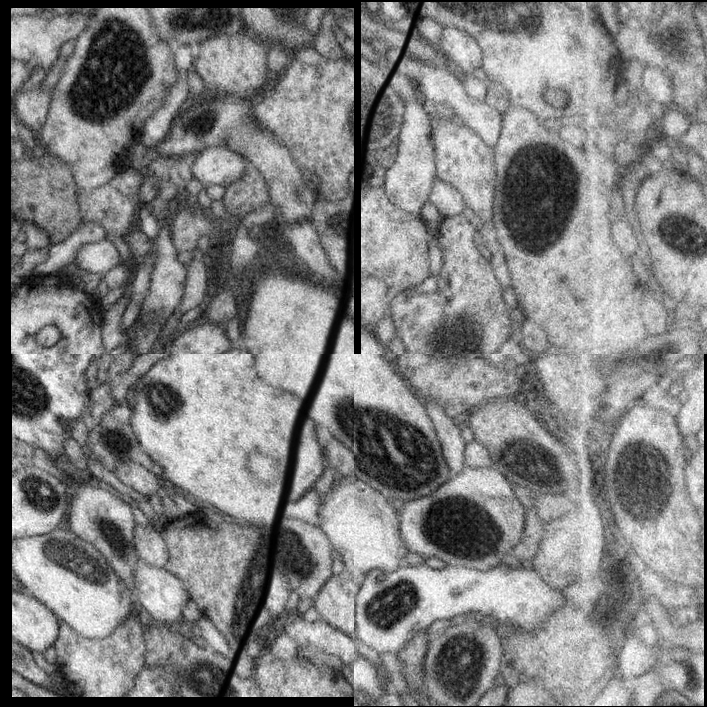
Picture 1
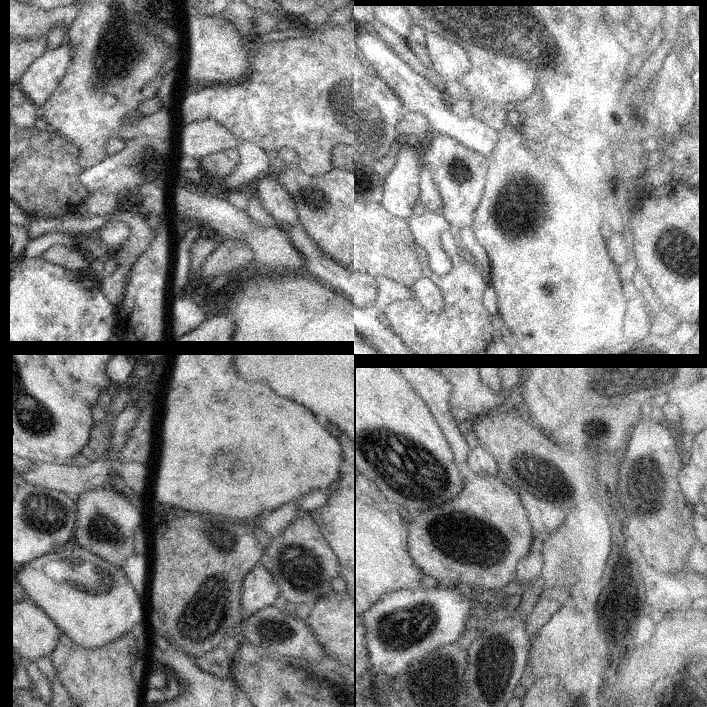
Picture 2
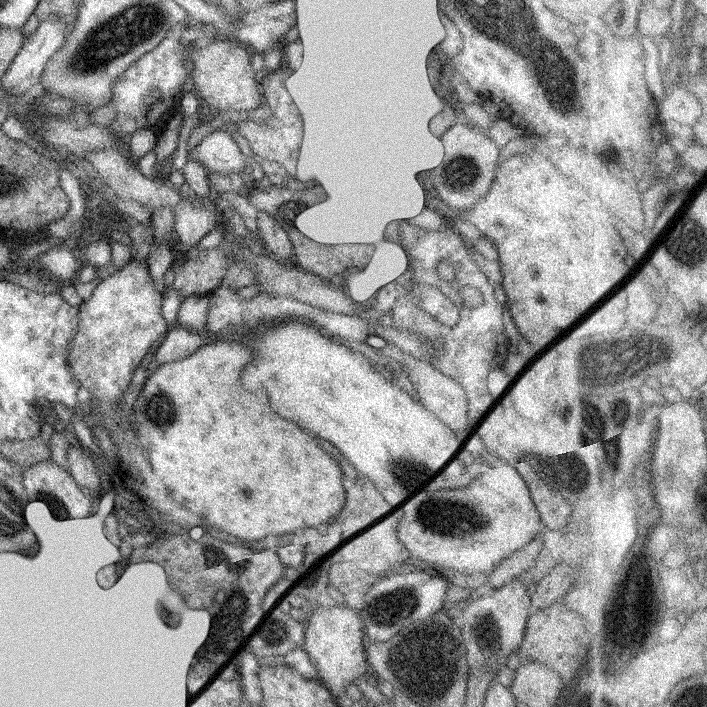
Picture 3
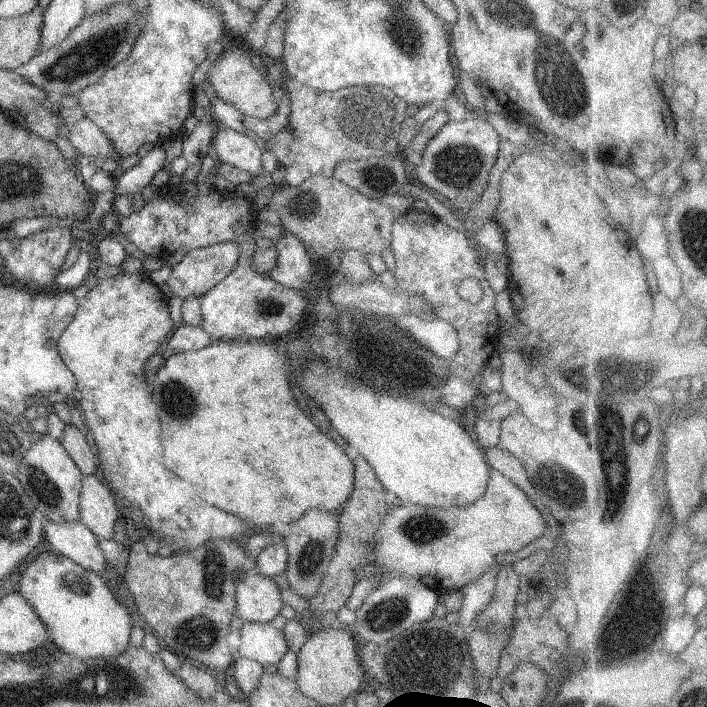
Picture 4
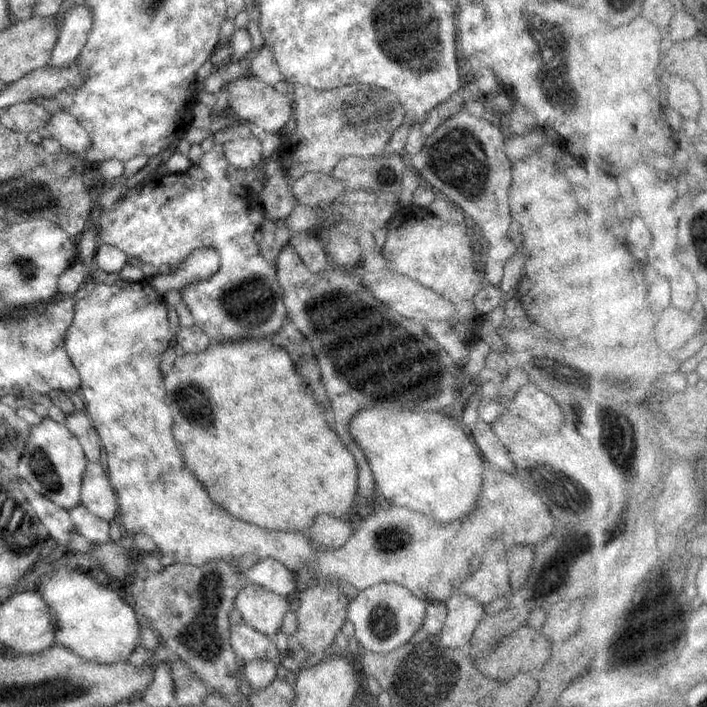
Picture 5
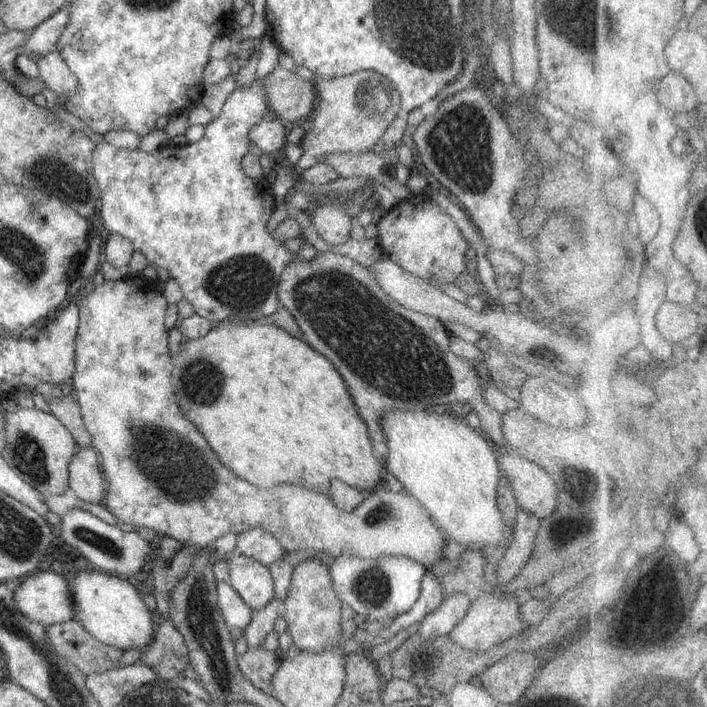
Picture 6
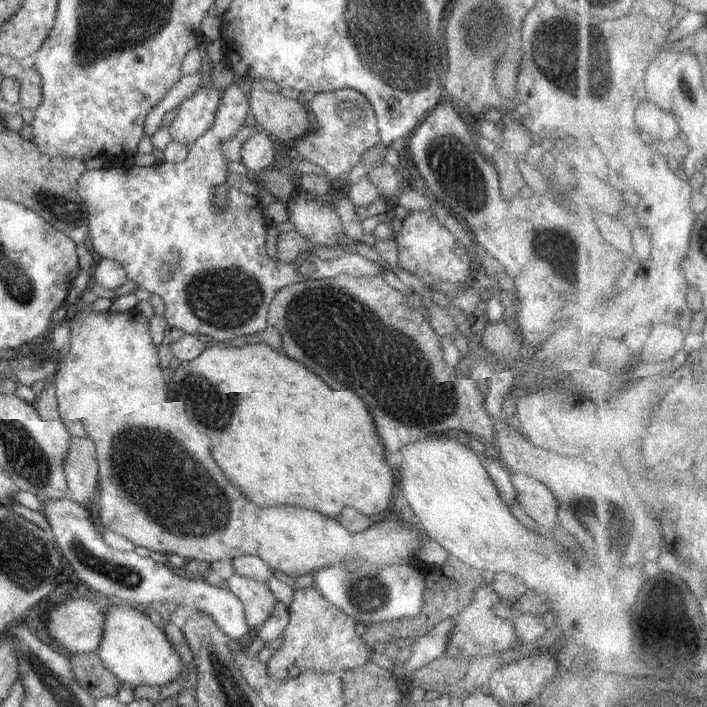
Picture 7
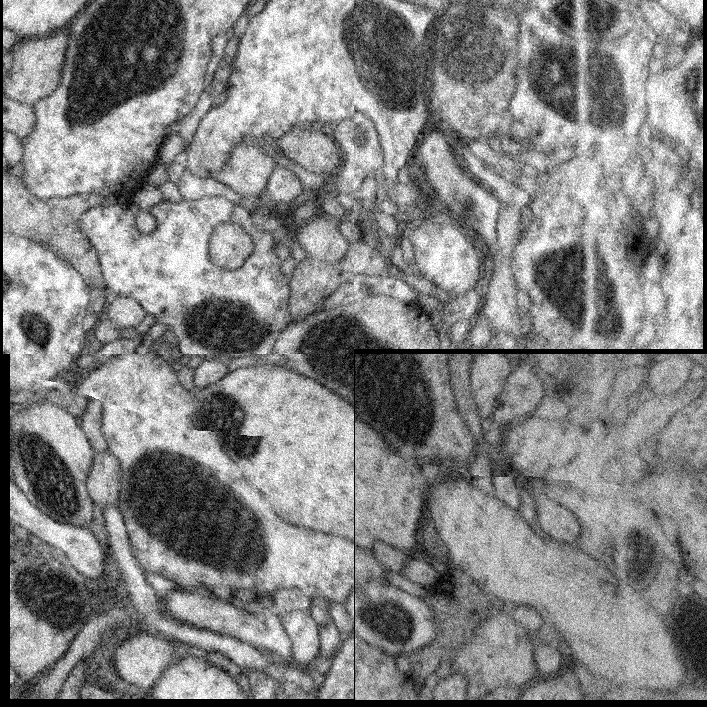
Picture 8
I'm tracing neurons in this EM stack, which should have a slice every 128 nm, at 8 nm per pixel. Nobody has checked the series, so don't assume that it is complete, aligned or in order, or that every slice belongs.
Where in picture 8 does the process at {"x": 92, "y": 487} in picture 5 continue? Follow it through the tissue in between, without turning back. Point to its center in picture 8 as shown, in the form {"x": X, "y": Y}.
{"x": 104, "y": 483}

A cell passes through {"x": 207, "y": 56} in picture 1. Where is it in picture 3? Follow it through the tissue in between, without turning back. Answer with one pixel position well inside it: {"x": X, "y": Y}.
{"x": 221, "y": 72}

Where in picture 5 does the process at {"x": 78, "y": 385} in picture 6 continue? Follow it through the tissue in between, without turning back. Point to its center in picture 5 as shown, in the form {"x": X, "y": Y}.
{"x": 115, "y": 346}

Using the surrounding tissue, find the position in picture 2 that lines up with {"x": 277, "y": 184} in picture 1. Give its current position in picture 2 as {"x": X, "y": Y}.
{"x": 251, "y": 159}

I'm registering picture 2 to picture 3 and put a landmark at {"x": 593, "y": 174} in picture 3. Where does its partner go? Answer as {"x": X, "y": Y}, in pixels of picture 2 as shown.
{"x": 585, "y": 172}

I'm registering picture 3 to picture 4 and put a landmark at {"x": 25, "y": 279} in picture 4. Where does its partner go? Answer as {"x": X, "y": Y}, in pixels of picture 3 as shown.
{"x": 20, "y": 286}

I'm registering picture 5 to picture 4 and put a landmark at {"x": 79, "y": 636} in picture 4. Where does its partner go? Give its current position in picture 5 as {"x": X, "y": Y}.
{"x": 73, "y": 633}

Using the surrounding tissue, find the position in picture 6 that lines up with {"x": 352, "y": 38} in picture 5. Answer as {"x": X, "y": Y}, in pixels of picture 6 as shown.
{"x": 363, "y": 24}

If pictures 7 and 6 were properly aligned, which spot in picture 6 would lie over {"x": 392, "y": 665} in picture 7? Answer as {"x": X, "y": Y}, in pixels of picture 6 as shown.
{"x": 379, "y": 658}

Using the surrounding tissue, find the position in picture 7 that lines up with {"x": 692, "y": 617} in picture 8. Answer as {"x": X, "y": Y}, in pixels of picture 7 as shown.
{"x": 668, "y": 602}

